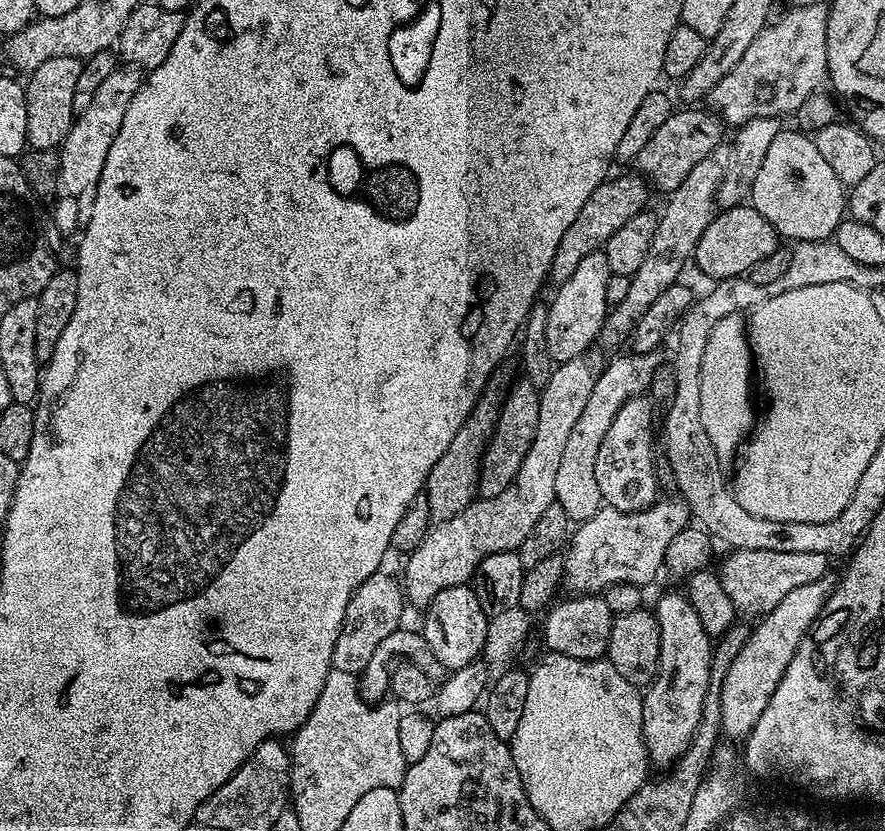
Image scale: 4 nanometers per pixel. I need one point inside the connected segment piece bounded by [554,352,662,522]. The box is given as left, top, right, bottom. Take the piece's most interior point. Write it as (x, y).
(577, 492)

